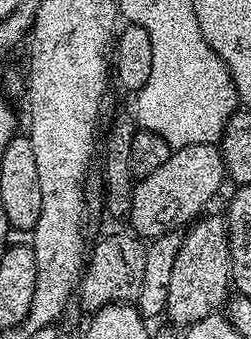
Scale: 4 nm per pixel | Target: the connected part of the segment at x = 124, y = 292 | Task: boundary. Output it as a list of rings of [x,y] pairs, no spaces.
[[[125,232],[103,237],[94,248],[92,245],[88,253],[87,271],[79,283],[79,300],[81,296],[81,304],[86,308],[86,313],[98,312],[109,304],[136,301],[137,295],[143,290],[143,269],[147,263],[146,245],[136,235]]]

